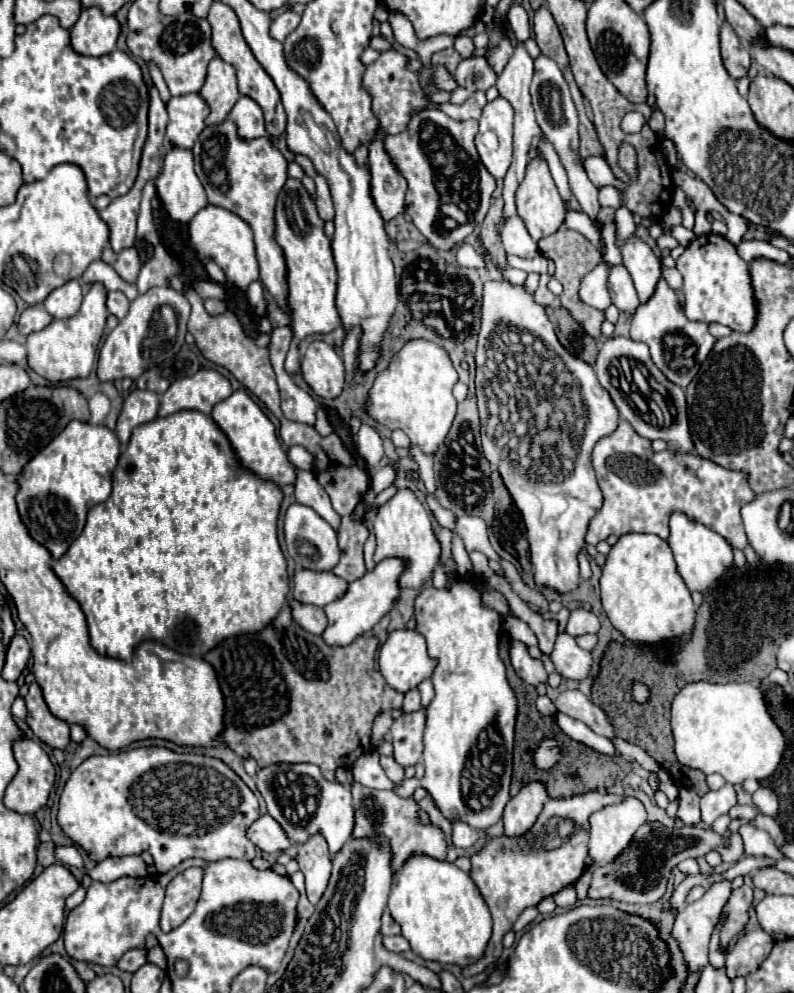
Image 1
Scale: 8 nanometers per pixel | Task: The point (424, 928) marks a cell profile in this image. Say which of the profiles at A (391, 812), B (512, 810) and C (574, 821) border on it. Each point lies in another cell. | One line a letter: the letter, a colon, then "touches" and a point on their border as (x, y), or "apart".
A: touches (420, 853)
B: apart
C: touches (489, 918)

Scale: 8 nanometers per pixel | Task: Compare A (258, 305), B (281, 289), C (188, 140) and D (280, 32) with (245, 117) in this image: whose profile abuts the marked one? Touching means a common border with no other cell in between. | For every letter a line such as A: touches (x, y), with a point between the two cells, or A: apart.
A: apart
B: touches (241, 135)
C: apart
D: apart

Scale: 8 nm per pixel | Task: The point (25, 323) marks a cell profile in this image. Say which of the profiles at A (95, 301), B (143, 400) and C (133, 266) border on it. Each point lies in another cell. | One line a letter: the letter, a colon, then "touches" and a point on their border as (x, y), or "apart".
A: touches (40, 329)
B: apart
C: apart

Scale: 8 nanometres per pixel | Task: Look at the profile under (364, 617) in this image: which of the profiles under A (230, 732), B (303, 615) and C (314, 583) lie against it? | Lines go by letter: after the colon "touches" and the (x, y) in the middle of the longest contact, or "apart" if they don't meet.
A: touches (342, 645)
B: touches (327, 621)
C: touches (340, 598)

